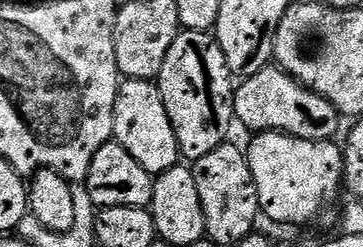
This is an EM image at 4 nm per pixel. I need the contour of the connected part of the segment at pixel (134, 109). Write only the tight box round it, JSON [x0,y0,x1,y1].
[114,79,180,174]

